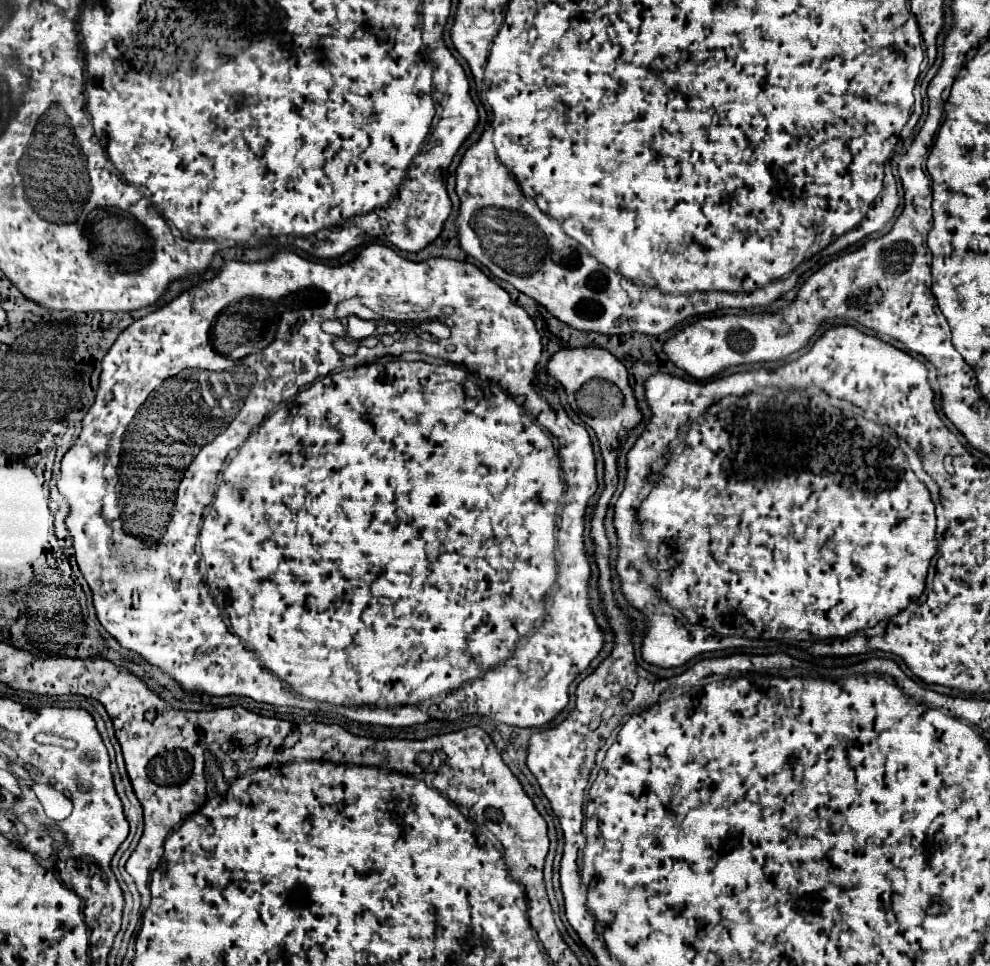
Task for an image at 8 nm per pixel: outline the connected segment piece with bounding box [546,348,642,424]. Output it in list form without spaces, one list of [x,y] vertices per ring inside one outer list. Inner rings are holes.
[[[562,348],[562,350],[558,350],[556,354],[550,356],[550,360],[548,360],[548,364],[546,364],[546,372],[562,384],[566,396],[574,396],[574,394],[578,392],[578,388],[580,388],[584,382],[592,380],[592,378],[610,380],[610,382],[614,382],[614,384],[620,388],[622,398],[624,398],[622,408],[620,408],[614,416],[632,416],[632,422],[634,422],[634,424],[638,424],[638,422],[642,420],[642,414],[640,414],[638,408],[636,408],[636,398],[634,398],[632,388],[630,388],[630,384],[628,384],[626,368],[624,368],[624,364],[622,364],[620,360],[616,360],[608,350],[604,350],[604,348]]]

